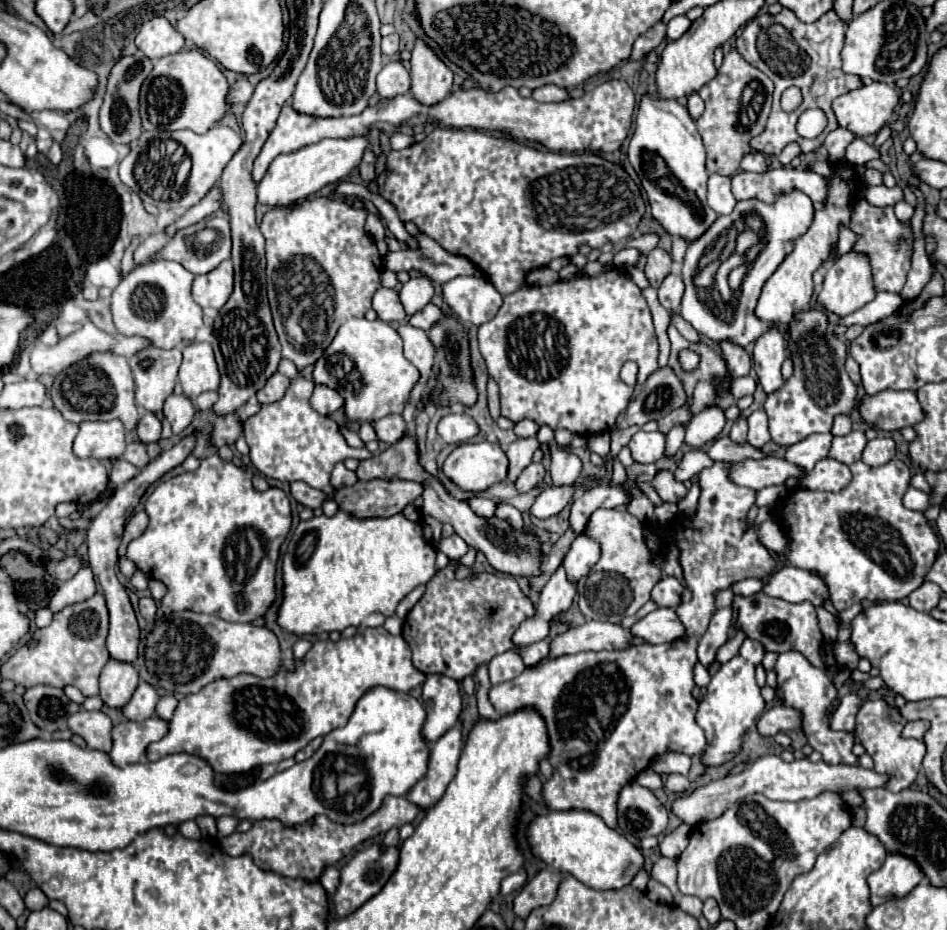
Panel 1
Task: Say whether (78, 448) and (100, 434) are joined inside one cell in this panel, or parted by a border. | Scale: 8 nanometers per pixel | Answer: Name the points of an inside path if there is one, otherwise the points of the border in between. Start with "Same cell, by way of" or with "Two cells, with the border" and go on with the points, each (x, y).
Same cell, by way of (87, 437)

